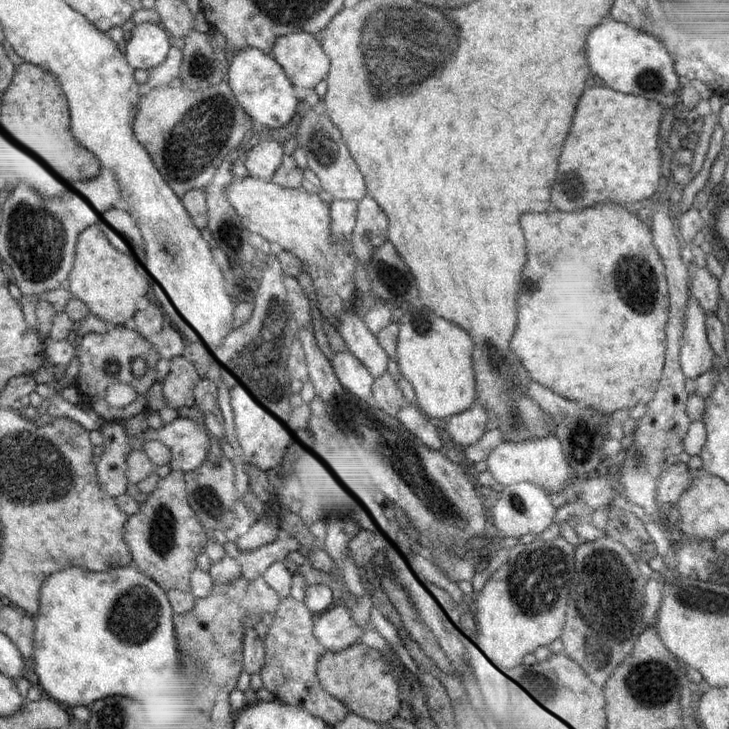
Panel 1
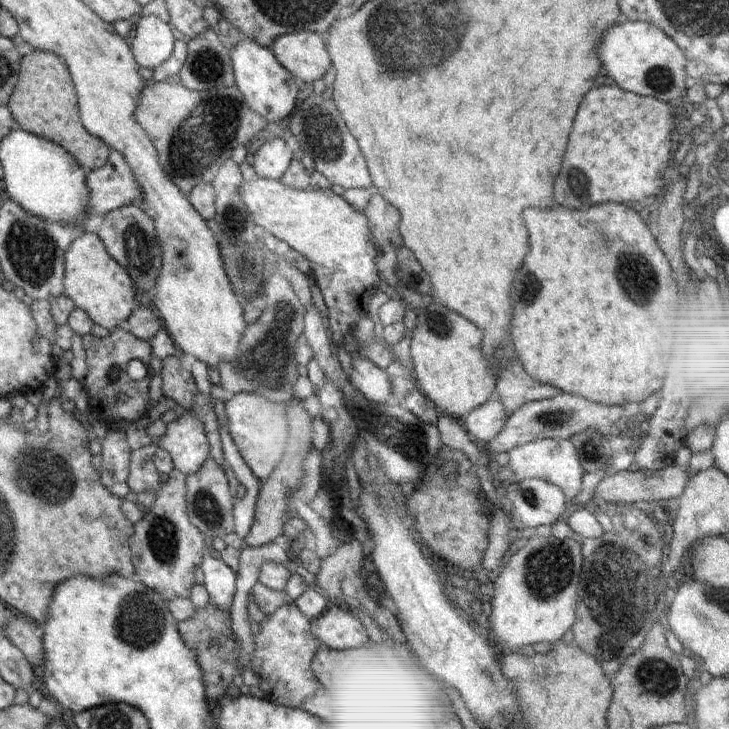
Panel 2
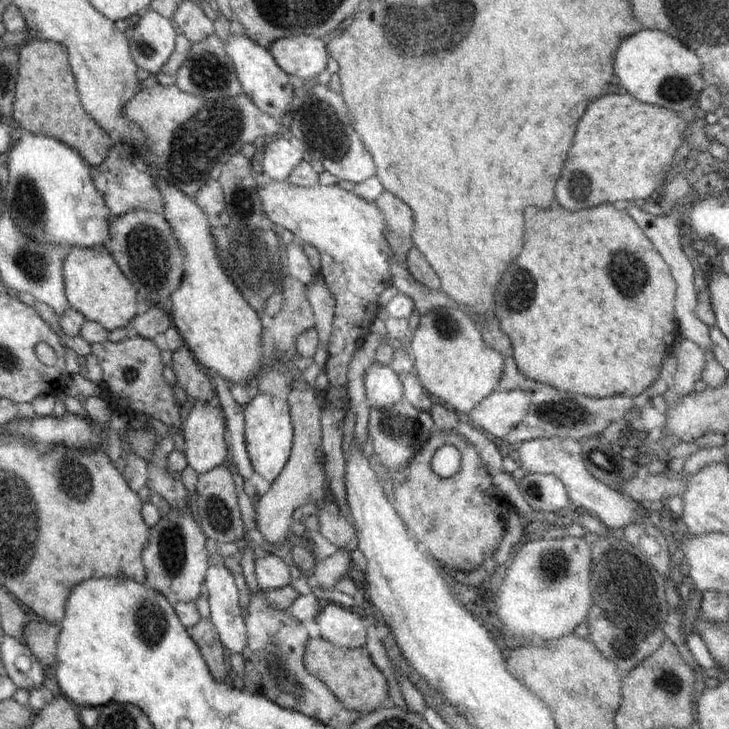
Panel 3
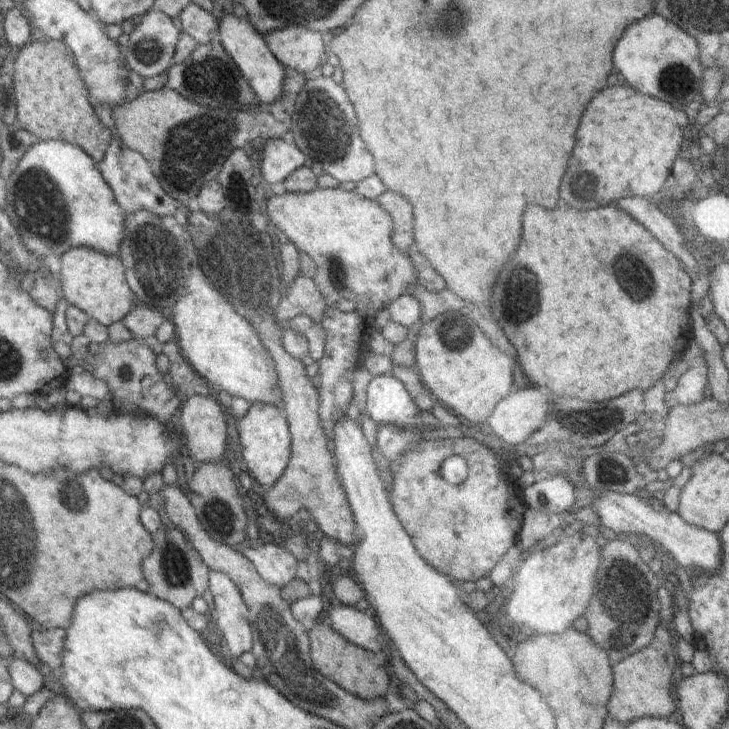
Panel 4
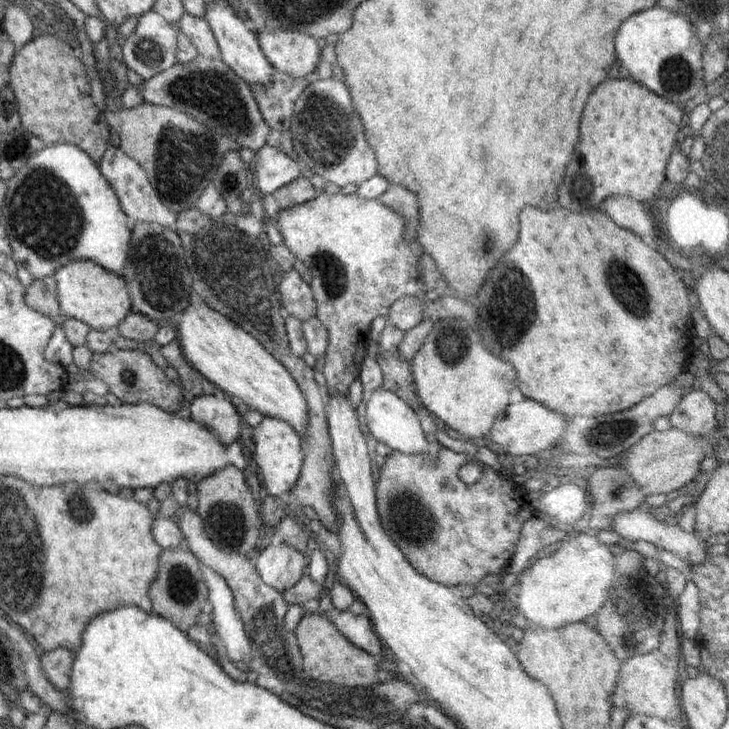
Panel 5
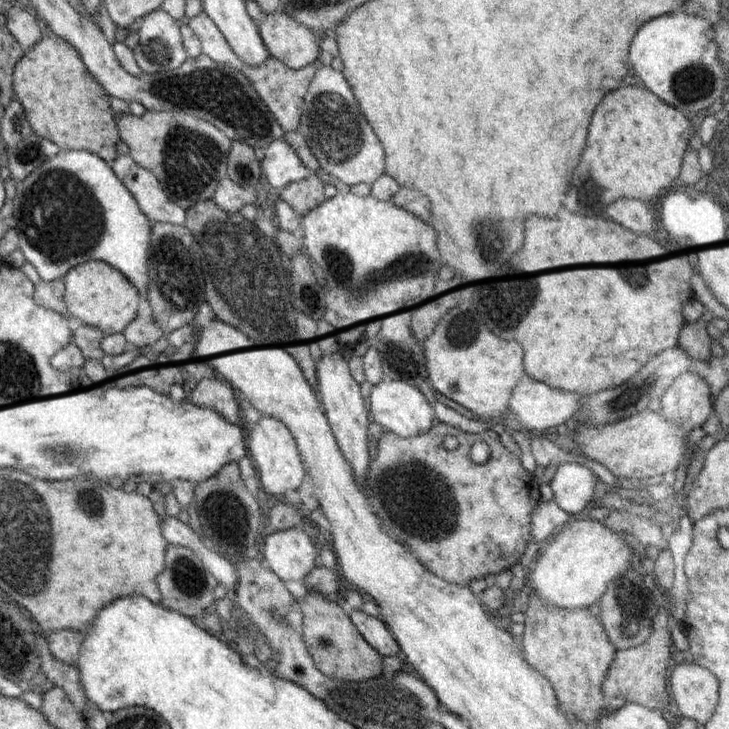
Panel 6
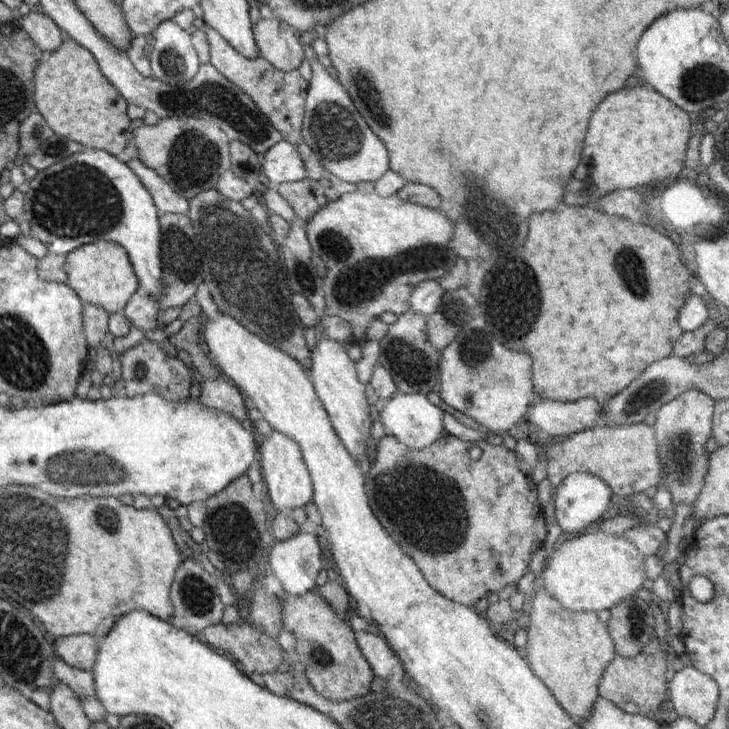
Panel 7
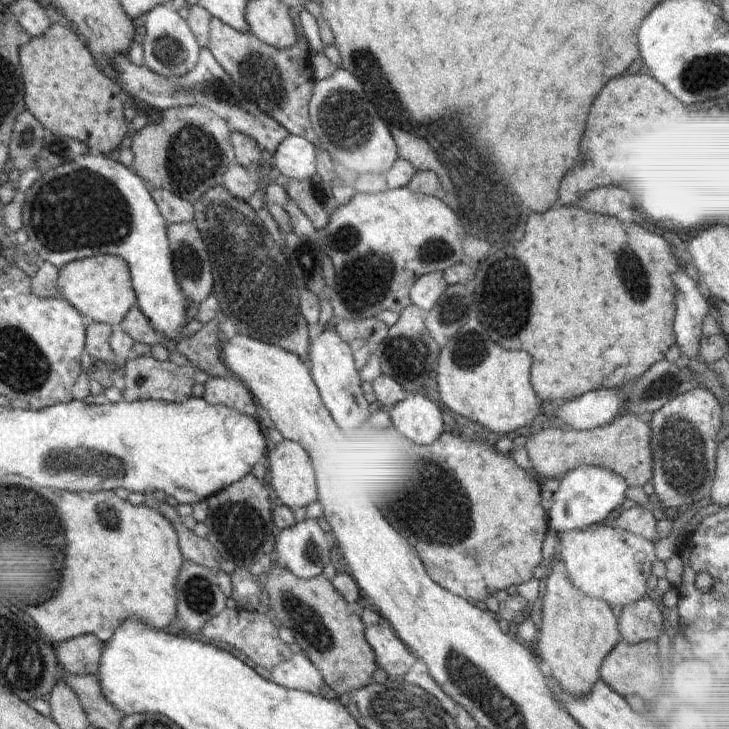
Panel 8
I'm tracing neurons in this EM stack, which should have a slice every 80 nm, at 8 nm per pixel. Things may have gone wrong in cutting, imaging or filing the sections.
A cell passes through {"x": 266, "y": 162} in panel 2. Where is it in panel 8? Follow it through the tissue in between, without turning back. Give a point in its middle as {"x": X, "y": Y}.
{"x": 297, "y": 158}

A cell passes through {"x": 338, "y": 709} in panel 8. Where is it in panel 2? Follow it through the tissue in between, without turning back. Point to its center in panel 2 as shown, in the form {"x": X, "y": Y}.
{"x": 112, "y": 640}

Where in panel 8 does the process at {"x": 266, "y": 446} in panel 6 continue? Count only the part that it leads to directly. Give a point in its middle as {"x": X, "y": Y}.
{"x": 294, "y": 478}

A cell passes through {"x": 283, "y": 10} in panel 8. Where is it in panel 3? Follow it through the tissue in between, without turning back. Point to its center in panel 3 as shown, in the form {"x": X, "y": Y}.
{"x": 301, "y": 56}

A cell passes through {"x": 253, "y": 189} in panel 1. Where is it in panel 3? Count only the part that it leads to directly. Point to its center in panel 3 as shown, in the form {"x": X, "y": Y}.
{"x": 356, "y": 259}

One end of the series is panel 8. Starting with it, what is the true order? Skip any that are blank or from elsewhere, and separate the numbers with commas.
8, 7, 6, 5, 4, 3, 2, 1

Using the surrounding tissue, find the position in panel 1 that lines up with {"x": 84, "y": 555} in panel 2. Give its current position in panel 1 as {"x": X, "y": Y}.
{"x": 87, "y": 553}

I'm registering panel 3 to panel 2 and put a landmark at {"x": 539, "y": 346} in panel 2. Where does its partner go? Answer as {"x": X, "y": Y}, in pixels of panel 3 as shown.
{"x": 533, "y": 342}

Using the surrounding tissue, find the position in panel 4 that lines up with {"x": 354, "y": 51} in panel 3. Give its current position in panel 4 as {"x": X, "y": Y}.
{"x": 354, "y": 48}

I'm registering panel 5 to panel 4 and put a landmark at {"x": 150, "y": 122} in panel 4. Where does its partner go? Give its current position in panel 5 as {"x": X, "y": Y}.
{"x": 146, "y": 127}

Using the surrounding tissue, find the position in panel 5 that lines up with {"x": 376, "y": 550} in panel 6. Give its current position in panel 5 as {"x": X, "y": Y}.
{"x": 371, "y": 559}

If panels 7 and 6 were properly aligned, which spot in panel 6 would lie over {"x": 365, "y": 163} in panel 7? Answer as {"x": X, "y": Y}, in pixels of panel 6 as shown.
{"x": 369, "y": 162}

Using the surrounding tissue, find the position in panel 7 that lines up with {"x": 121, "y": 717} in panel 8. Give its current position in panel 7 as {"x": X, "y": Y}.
{"x": 124, "y": 718}

